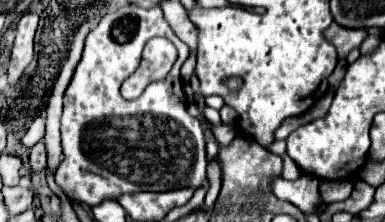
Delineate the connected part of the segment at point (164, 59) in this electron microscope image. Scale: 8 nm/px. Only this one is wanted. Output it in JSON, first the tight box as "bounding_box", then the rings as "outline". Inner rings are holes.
{"bounding_box":[122,37,176,99],"outline":[[[156,37],[146,43],[140,67],[136,69],[136,75],[130,75],[128,81],[122,83],[122,95],[126,99],[136,99],[142,95],[142,91],[168,75],[172,69],[172,63],[176,61],[176,47],[166,41],[164,37]]]}

